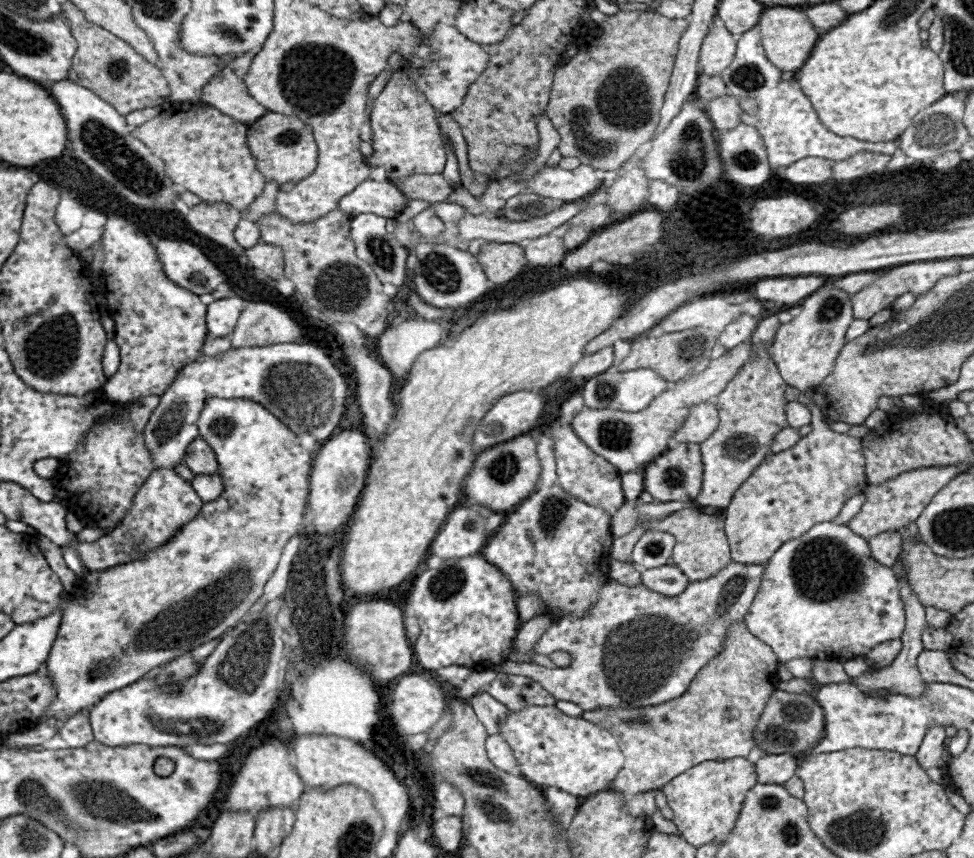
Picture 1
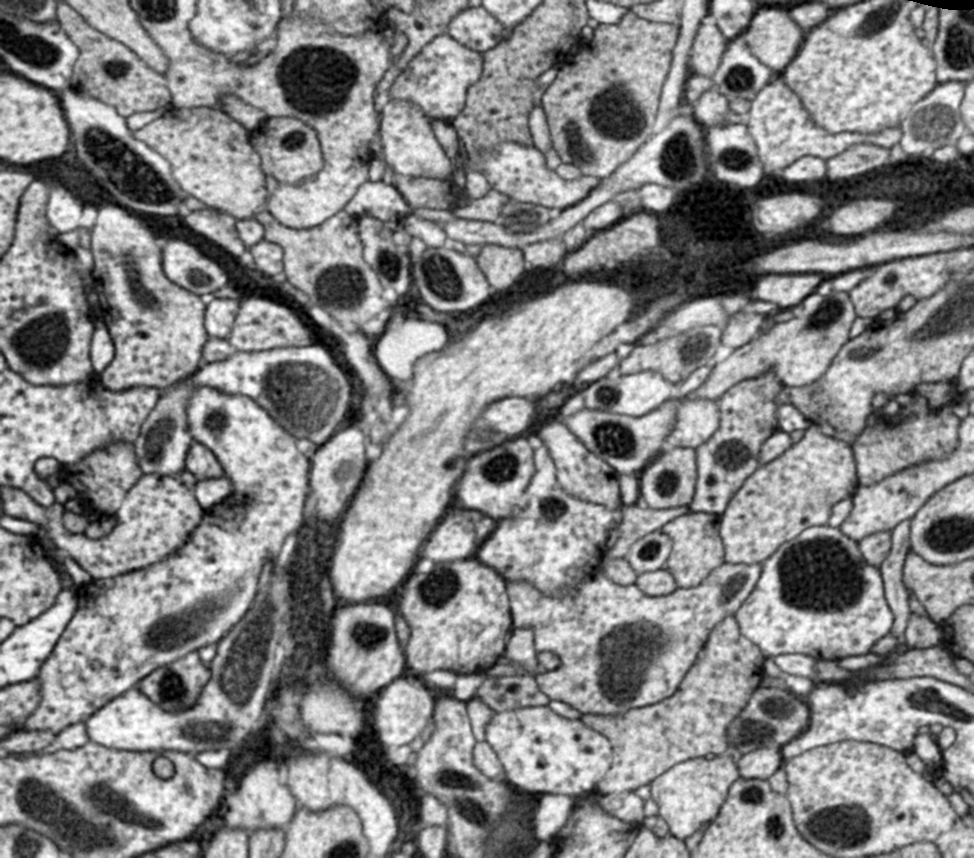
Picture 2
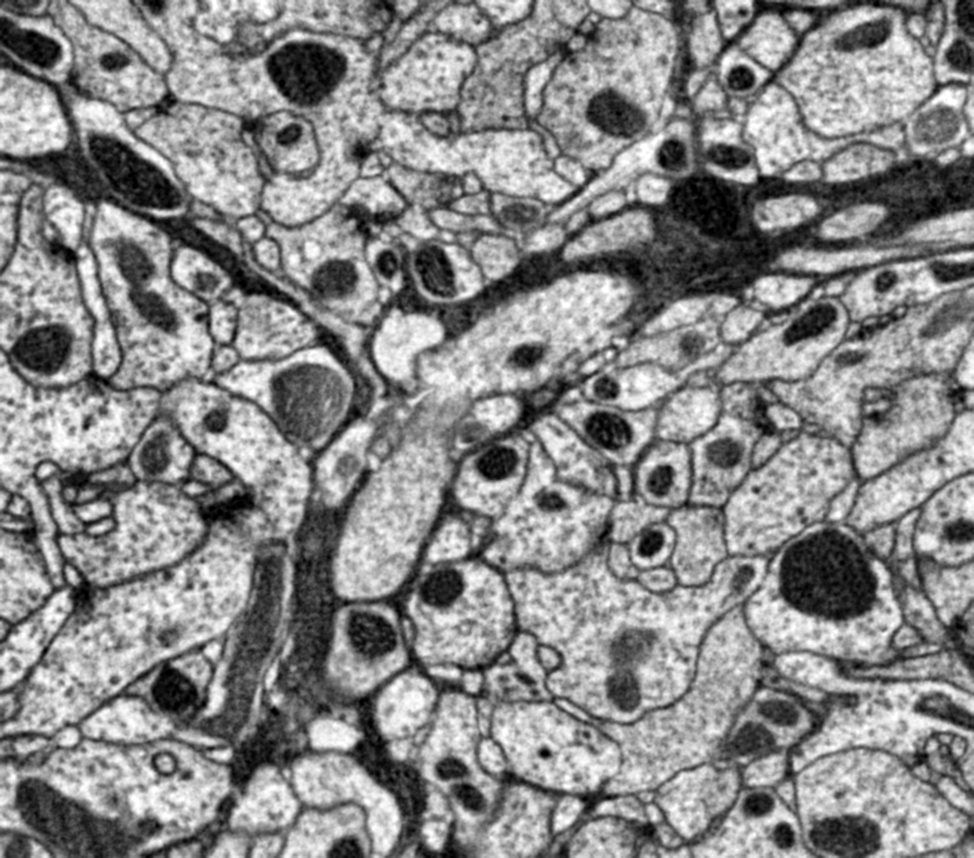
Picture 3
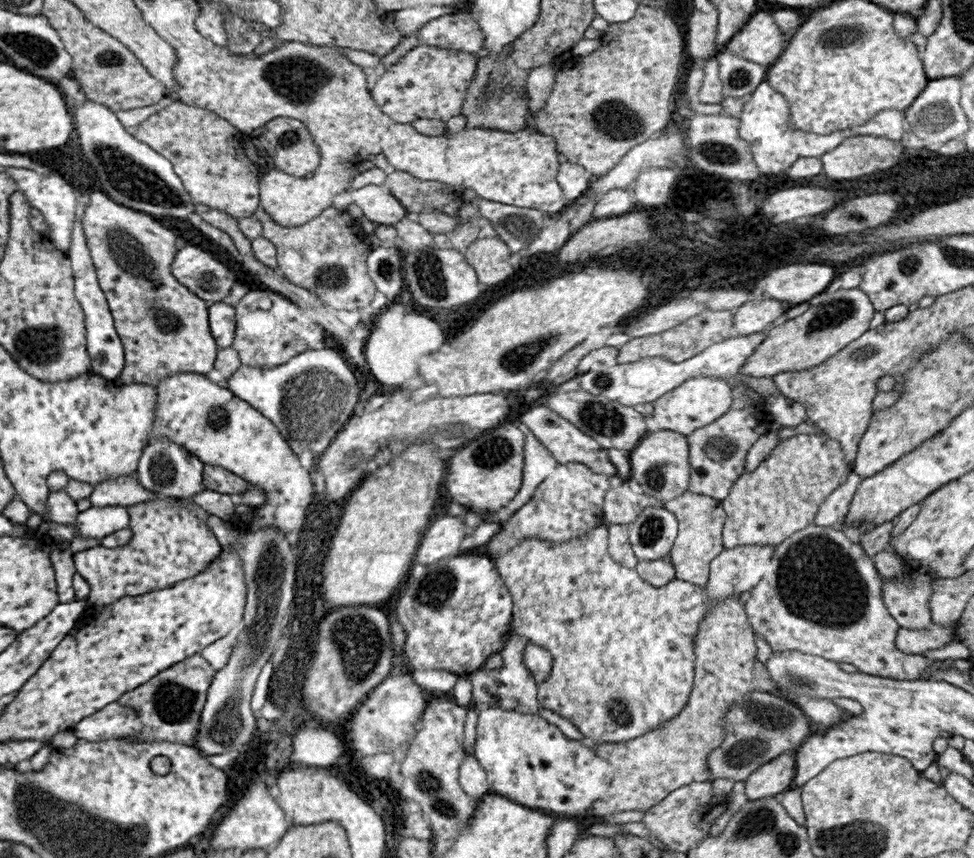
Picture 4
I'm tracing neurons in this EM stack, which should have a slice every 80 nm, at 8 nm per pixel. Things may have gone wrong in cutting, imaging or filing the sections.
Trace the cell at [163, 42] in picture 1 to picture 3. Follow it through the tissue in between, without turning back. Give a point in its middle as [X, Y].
[325, 78]

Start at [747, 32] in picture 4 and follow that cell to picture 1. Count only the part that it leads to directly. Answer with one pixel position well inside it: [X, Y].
[787, 35]

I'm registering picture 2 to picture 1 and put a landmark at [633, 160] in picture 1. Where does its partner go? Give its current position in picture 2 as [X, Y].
[631, 166]

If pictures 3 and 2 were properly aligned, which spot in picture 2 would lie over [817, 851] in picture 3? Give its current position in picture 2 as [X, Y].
[805, 843]

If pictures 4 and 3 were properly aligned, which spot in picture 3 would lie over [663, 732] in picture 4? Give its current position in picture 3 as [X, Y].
[665, 718]

